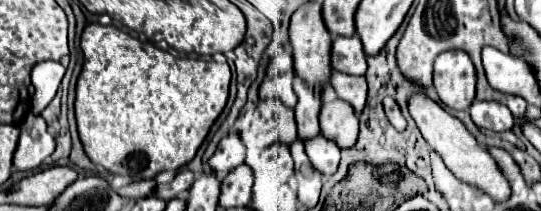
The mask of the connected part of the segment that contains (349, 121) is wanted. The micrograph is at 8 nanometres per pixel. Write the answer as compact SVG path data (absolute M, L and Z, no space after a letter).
M331 85L325 88L321 114L321 134L335 140L339 148L351 148L359 134L359 118L353 106L339 100Z

